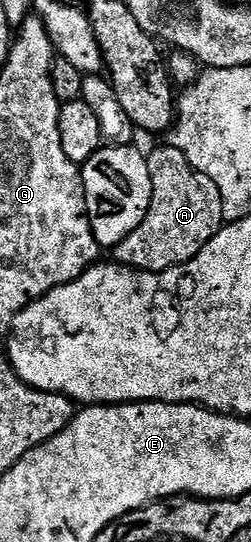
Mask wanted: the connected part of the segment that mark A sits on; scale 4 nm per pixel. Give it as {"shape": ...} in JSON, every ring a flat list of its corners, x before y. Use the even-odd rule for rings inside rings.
{"shape":[[166,144,166,146,160,147,159,150,149,151,149,153,146,154,146,168,148,170,148,176,150,177,150,203,148,204,148,210,141,224,139,224,121,244,113,247,113,261,119,266,130,266,134,270,147,270,149,274,162,274,163,271,170,269,170,267,175,264,184,263,195,258,204,248,204,244,208,244,208,240,212,240,212,236,222,229,224,225,224,215,222,213,222,203,213,184,208,180,208,176,196,172,196,168,192,168,188,164,188,160,174,145]]}

